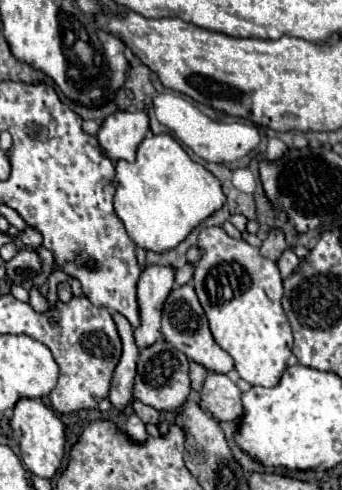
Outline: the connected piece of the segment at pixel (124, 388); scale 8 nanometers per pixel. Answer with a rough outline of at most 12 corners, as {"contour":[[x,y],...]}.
{"contour":[[114,312],[122,338],[122,356],[108,398],[118,410],[132,400],[136,378],[134,328]]}

